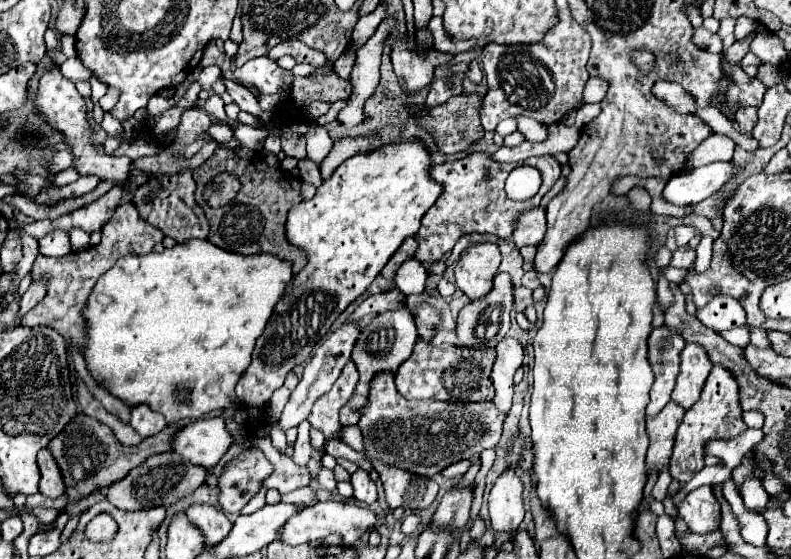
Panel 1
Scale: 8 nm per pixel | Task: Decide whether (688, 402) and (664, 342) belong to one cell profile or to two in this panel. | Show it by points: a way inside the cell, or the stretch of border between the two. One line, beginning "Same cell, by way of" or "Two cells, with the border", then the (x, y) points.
Two cells, with the border (671, 401), (671, 395), (675, 388), (675, 379), (678, 377), (679, 374), (680, 354), (688, 344)

